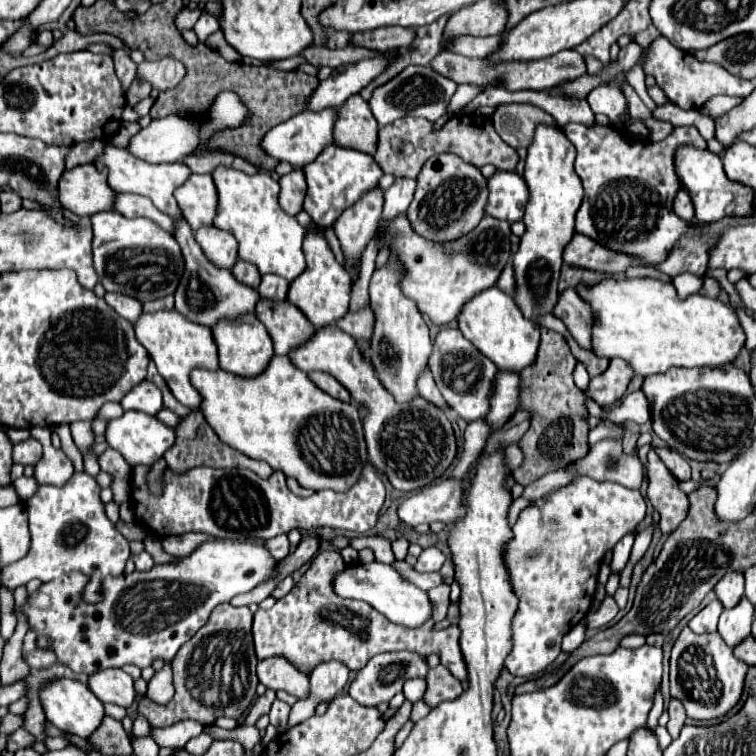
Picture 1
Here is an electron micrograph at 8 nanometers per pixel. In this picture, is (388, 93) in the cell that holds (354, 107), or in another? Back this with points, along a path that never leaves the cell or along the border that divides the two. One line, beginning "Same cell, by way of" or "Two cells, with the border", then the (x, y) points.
Two cells, with the border (369, 103), (373, 116), (377, 119), (377, 122), (380, 124), (380, 127)

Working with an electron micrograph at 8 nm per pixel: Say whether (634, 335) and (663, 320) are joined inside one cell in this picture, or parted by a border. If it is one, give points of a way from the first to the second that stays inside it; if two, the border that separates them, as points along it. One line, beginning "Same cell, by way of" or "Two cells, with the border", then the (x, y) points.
Same cell, by way of (645, 319)

